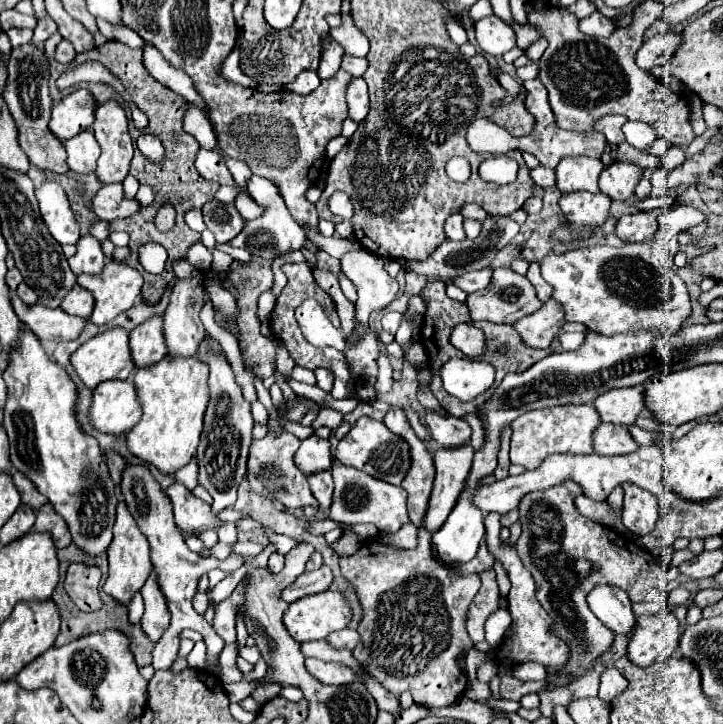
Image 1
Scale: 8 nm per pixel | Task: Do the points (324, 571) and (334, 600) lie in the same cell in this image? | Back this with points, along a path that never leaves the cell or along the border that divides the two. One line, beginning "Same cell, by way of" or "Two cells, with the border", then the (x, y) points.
Two cells, with the border (289, 603), (293, 603), (295, 602), (295, 600), (303, 598), (303, 596), (318, 594), (319, 592), (324, 592), (325, 590), (329, 589)

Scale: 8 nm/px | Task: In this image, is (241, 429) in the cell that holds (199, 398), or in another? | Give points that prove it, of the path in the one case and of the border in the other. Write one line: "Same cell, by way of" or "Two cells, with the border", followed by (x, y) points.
Two cells, with the border (196, 457), (201, 432), (203, 431), (205, 412), (210, 404), (208, 387), (210, 370), (208, 364), (199, 358), (198, 353)

